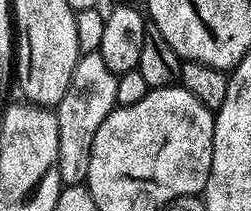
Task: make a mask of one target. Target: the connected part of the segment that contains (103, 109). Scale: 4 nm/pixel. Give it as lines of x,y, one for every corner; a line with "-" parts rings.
83,52
76,62
76,70
72,70
72,82
68,82
68,90
64,90
64,98
56,105
58,129
60,130
60,150
58,151
58,169
63,185
85,185
88,174
88,162
92,158
92,142
96,142
96,130
108,118
108,114
116,107
116,82
118,77
108,66
104,66
104,58
98,52

